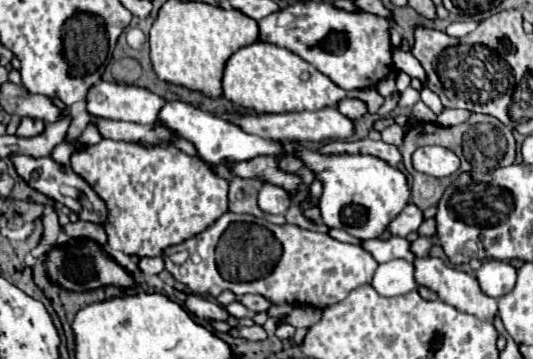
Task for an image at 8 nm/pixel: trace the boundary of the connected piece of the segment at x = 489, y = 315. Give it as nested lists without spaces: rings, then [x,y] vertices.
[[[416,258],[416,260],[414,260],[414,268],[416,268],[416,272],[414,272],[416,284],[434,290],[442,302],[454,306],[454,308],[460,310],[460,312],[474,314],[474,316],[478,316],[478,318],[482,318],[482,320],[494,320],[494,316],[498,316],[498,300],[486,296],[486,294],[480,290],[478,280],[476,280],[472,274],[462,272],[462,270],[456,268],[456,266],[448,266],[448,264],[444,264],[440,258]]]

